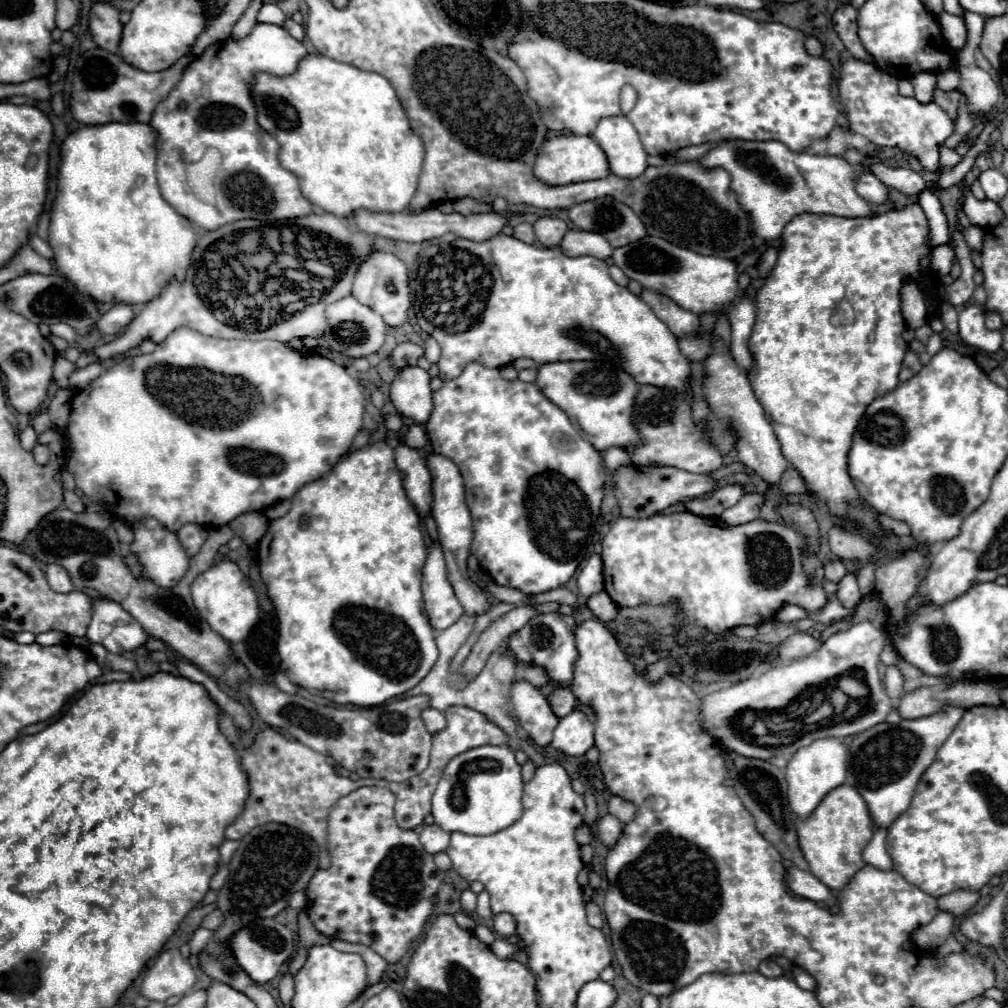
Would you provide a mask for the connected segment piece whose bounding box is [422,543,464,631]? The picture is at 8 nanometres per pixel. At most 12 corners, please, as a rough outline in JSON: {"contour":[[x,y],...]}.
{"contour":[[430,545],[422,593],[434,631],[464,609],[448,581],[442,547]]}

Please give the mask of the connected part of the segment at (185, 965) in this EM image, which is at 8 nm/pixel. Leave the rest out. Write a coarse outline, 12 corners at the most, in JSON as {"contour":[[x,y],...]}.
{"contour":[[178,949],[156,957],[140,993],[150,1001],[184,995],[196,971]]}

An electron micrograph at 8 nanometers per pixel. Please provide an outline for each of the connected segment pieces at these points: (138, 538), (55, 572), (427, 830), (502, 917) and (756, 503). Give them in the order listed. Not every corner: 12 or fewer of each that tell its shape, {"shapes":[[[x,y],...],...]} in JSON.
{"shapes":[[[154,519],[134,529],[144,577],[176,585],[190,563],[176,533]],[[48,565],[48,585],[56,593],[74,591],[66,569]],[[422,825],[420,843],[432,855],[446,851],[450,833]],[[510,913],[494,915],[494,931],[502,939],[516,933]],[[744,495],[720,517],[728,525],[758,519],[764,495]]]}

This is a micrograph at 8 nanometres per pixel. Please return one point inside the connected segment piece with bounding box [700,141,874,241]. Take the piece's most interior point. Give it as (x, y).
(773, 183)

